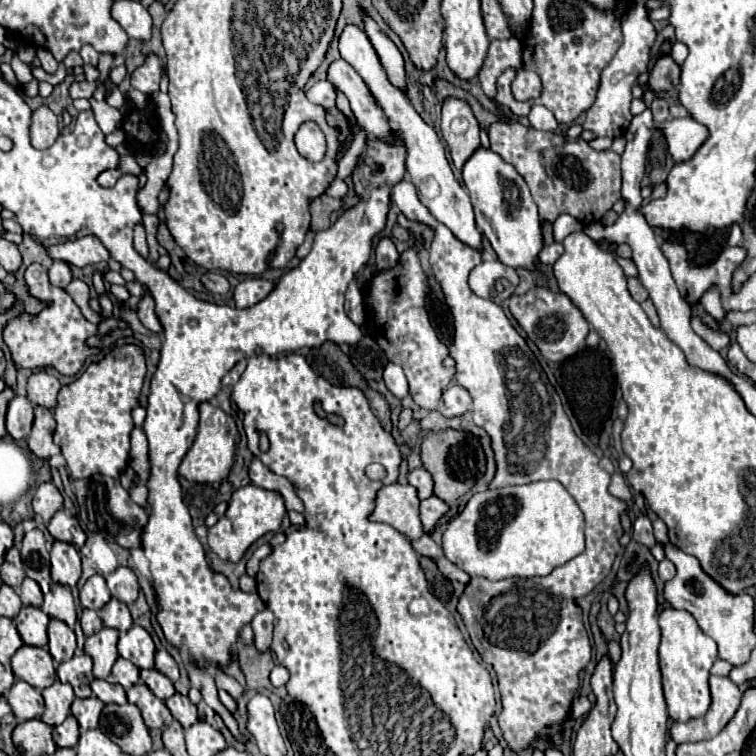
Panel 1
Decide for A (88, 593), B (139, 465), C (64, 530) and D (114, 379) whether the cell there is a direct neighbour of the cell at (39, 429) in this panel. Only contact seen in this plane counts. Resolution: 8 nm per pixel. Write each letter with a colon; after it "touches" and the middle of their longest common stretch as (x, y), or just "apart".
A: apart
B: apart
C: apart
D: touches (53, 432)

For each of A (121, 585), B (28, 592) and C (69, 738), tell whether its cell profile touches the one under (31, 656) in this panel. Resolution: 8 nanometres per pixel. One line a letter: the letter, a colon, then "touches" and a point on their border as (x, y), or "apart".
A: apart
B: apart
C: apart

